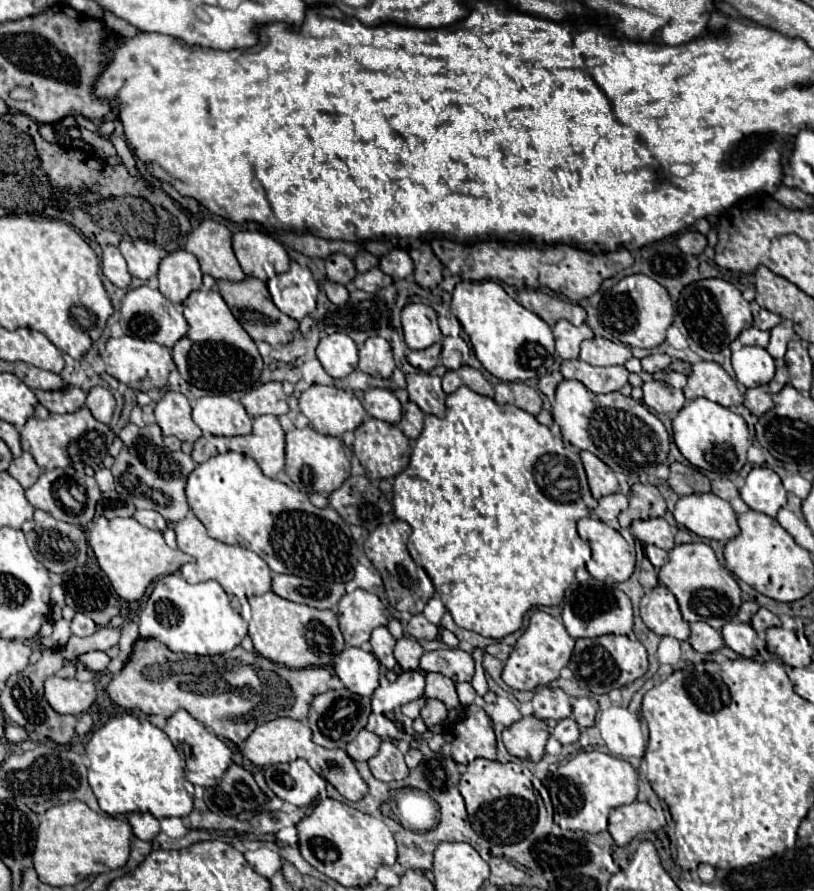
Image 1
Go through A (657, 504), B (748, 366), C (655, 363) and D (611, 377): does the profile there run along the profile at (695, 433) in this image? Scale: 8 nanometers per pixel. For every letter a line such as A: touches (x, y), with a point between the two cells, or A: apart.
A: apart
B: apart
C: apart
D: apart

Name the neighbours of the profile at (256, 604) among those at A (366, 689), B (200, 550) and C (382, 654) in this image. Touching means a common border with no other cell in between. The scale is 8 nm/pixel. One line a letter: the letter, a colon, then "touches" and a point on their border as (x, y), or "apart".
A: touches (337, 658)
B: touches (249, 596)
C: apart

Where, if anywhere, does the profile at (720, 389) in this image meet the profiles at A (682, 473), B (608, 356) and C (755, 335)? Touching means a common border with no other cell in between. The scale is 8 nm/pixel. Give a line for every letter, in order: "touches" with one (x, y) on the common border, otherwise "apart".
A: apart
B: apart
C: apart

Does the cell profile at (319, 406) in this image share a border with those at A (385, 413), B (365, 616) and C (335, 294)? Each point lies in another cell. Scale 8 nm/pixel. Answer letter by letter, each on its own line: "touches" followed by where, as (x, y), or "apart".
A: touches (364, 407)
B: apart
C: apart

